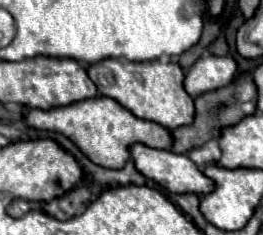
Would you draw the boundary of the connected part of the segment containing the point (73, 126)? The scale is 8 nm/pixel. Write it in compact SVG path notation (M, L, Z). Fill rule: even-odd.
M95 97L95 99L85 99L79 103L71 103L65 107L53 107L47 111L41 109L29 109L25 115L25 121L29 127L43 129L43 131L55 131L63 133L75 145L91 157L97 165L103 165L107 169L121 169L127 159L129 159L129 147L133 143L143 143L147 147L157 147L157 149L169 149L173 145L171 131L153 123L153 121L143 121L135 117L131 111L127 111L123 105L119 105L111 97Z

